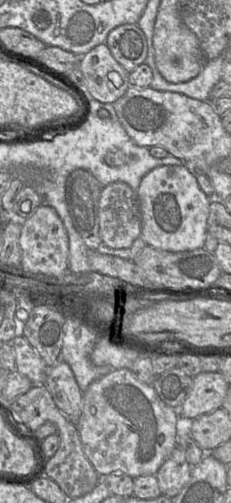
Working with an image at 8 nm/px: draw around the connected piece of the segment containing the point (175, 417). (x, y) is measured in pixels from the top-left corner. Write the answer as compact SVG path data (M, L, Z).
M129 368L114 369L113 372L94 380L83 393L82 411L77 423L83 452L100 477L113 472L122 472L132 478L156 475L178 445L181 429L185 425L178 410L166 405L154 387L139 381Z

